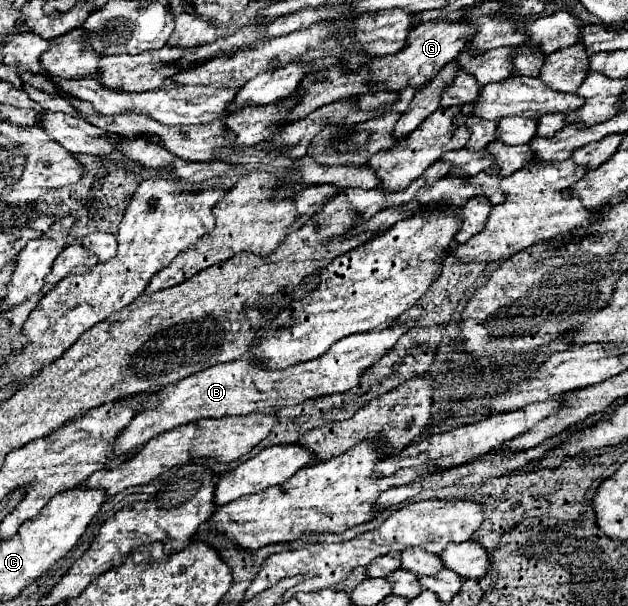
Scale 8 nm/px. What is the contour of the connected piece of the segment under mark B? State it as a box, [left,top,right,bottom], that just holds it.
[115,325,411,453]

